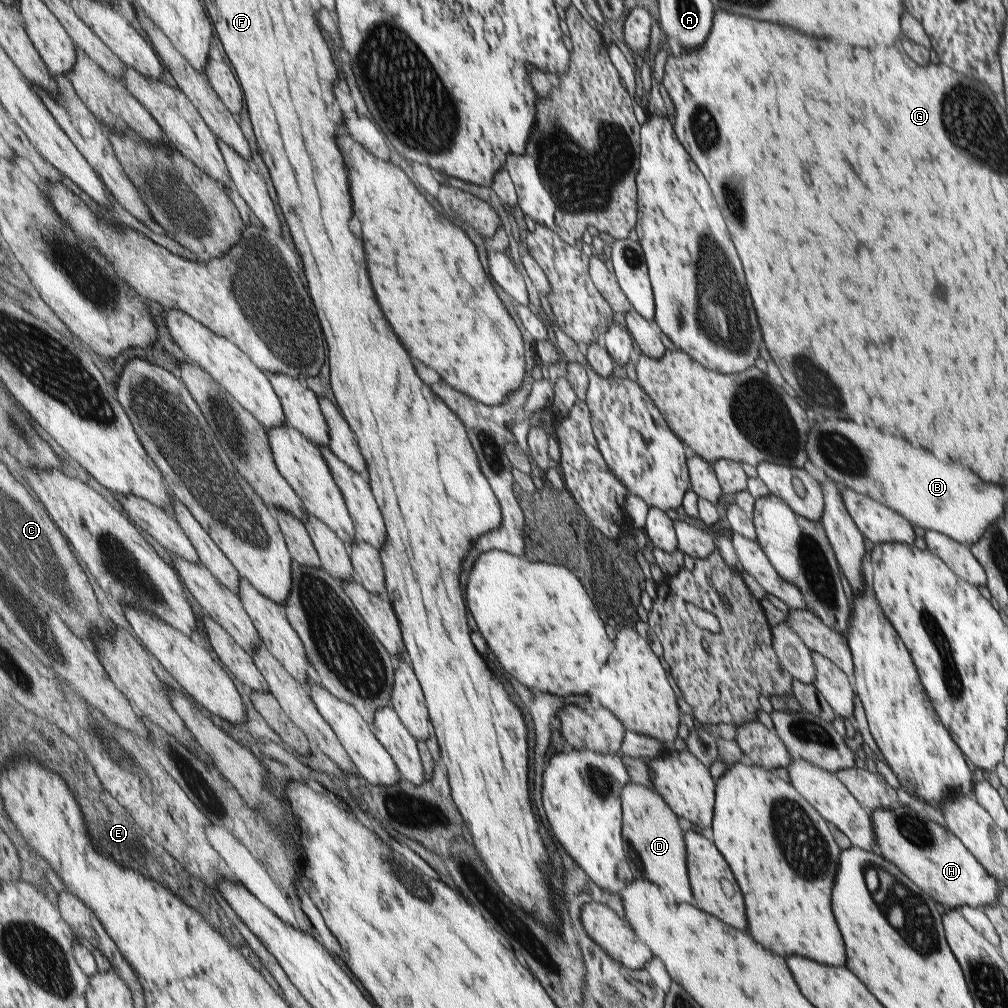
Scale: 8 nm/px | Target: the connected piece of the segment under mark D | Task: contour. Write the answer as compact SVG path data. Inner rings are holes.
M631 782L621 789L620 809L622 847L633 879L649 880L661 886L668 894L673 894L675 902L693 904L694 898L690 891L689 872L685 862L683 834L674 811L653 788Z

